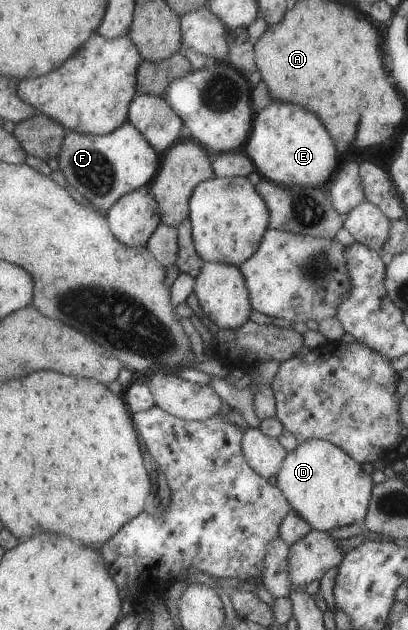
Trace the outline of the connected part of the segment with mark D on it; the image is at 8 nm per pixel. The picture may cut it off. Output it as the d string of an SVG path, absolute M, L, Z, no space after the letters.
M310 439L299 443L298 447L288 452L282 462L282 467L277 473L277 486L288 499L291 509L301 519L304 519L312 530L330 532L338 527L347 527L353 524L360 524L367 517L374 483L372 475L366 473L362 464L352 459L346 451L324 439Z

